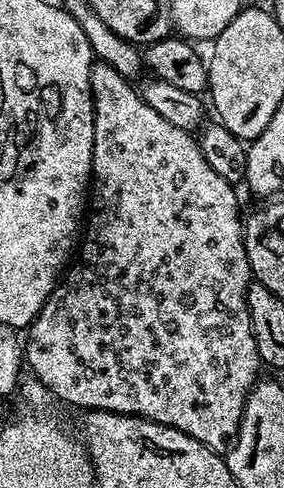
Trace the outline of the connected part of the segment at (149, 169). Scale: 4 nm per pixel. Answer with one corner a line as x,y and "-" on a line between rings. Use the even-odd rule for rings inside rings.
95,61
90,73
90,93
94,96
94,151
90,165
92,185
88,190
88,217
84,222
84,237
76,261
65,271
64,277
48,296
44,308
40,308
28,327
30,335
24,338
24,362
29,373
31,370
34,373
31,375
57,401
59,398
70,406
83,406
86,412
107,410
113,414
147,418
200,440
200,444
209,450
225,452
238,435
246,398
260,378
260,359
246,303
252,275
246,251
244,214
238,211
238,194
234,191
237,189
228,180
224,180
224,176
219,176
212,164
208,164
208,160
204,160
198,147
198,138
189,130
168,124
168,120
150,108
141,93
130,86
133,86
131,79
120,76
116,68
106,62

